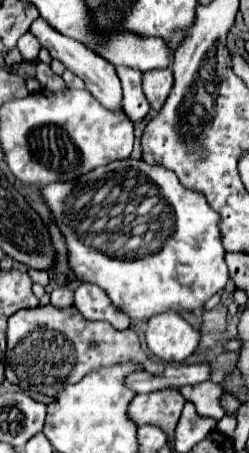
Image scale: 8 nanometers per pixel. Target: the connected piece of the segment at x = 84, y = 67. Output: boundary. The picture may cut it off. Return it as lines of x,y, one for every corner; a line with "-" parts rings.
37,18
33,24
31,24
31,34
39,40
39,44
43,48
49,50
51,58
55,60
61,60
65,64
65,68
69,68
71,72
75,72
81,80
85,80
85,86
87,90
109,110
113,112
119,112
123,110
123,94
121,94
121,82
115,74
115,66
111,66
111,62
107,62
105,58
101,58
99,54
95,54
91,48
87,48
83,42
75,40
75,38
67,38
63,34
59,34
57,30
51,30
51,26
47,26
47,22
43,22
43,18

